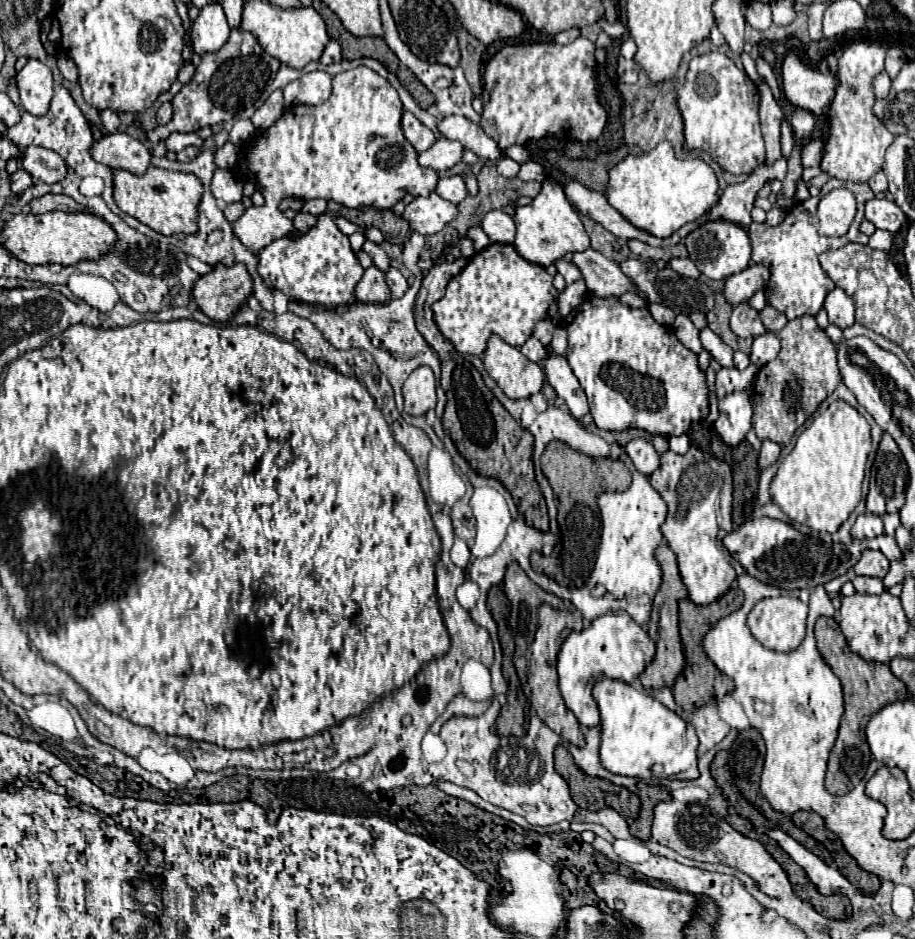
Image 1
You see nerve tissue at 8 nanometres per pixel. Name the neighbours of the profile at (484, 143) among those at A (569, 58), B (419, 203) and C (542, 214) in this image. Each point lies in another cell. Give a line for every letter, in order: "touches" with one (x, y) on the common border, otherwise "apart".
A: touches (491, 137)
B: apart
C: apart

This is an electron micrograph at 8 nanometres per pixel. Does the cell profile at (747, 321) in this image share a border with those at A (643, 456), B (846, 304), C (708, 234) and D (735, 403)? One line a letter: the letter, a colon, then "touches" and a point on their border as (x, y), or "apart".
A: apart
B: apart
C: apart
D: apart

